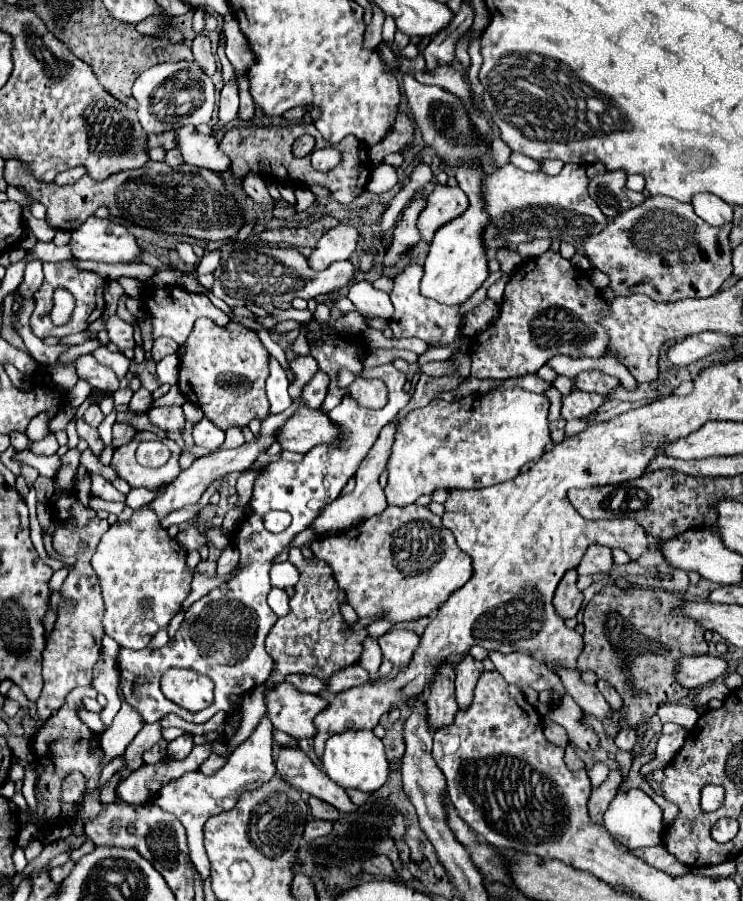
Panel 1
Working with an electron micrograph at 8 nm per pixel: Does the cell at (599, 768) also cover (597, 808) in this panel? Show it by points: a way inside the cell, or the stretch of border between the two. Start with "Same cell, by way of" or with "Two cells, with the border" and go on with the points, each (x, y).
Two cells, with the border (593, 788), (599, 787), (606, 780), (606, 777), (608, 777), (609, 775), (611, 766)

